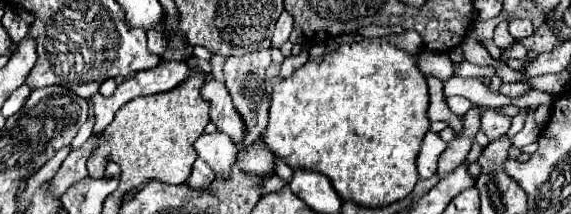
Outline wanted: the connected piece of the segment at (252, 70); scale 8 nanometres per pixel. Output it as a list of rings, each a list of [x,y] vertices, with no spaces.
[[[260,50],[260,52],[250,52],[246,56],[230,56],[224,64],[224,82],[226,88],[230,90],[232,102],[236,112],[240,112],[240,116],[246,120],[244,122],[244,144],[242,148],[248,148],[248,144],[252,140],[262,140],[264,132],[266,132],[266,124],[268,124],[268,108],[270,108],[270,98],[266,94],[264,88],[264,72],[270,66],[272,58],[270,58],[270,50]]]

